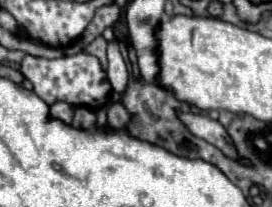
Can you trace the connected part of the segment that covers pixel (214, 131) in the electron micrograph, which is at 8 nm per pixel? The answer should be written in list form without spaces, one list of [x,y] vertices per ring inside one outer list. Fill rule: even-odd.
[[[181,114],[181,120],[197,138],[211,142],[223,154],[229,154],[229,158],[237,158],[237,150],[233,150],[233,142],[229,142],[229,134],[225,134],[225,128],[217,120],[195,114]]]

